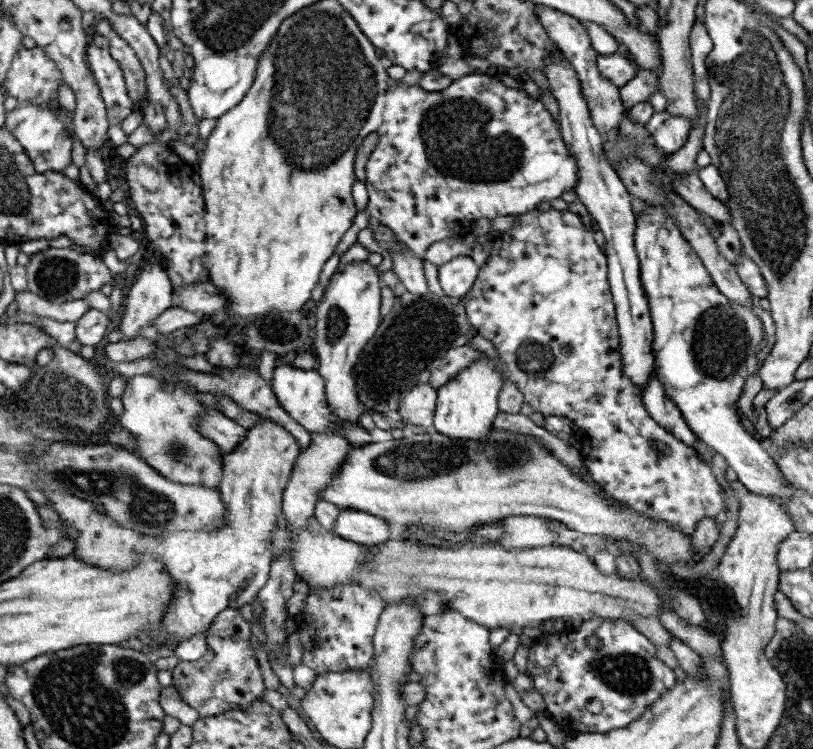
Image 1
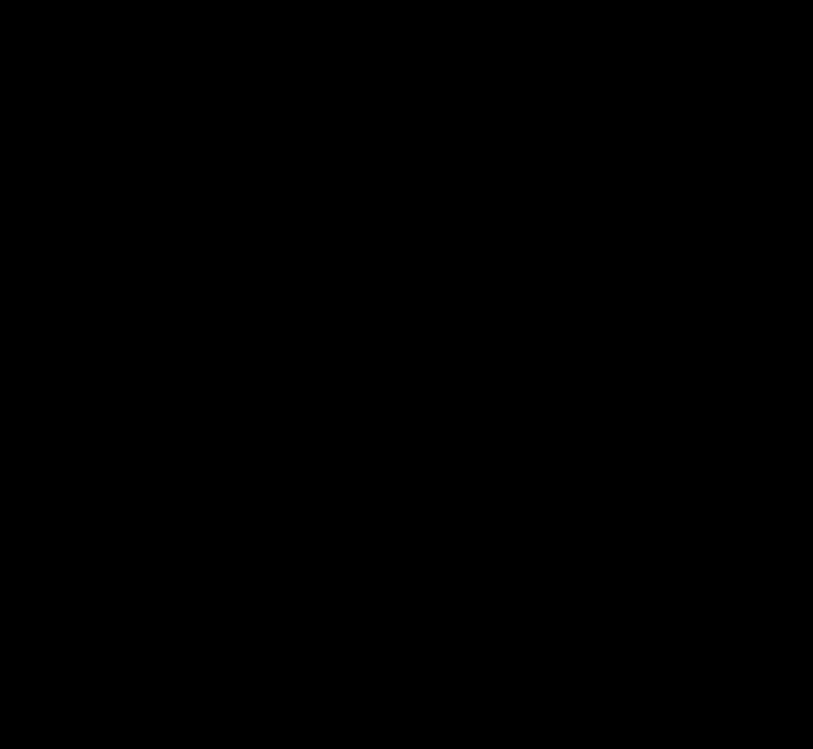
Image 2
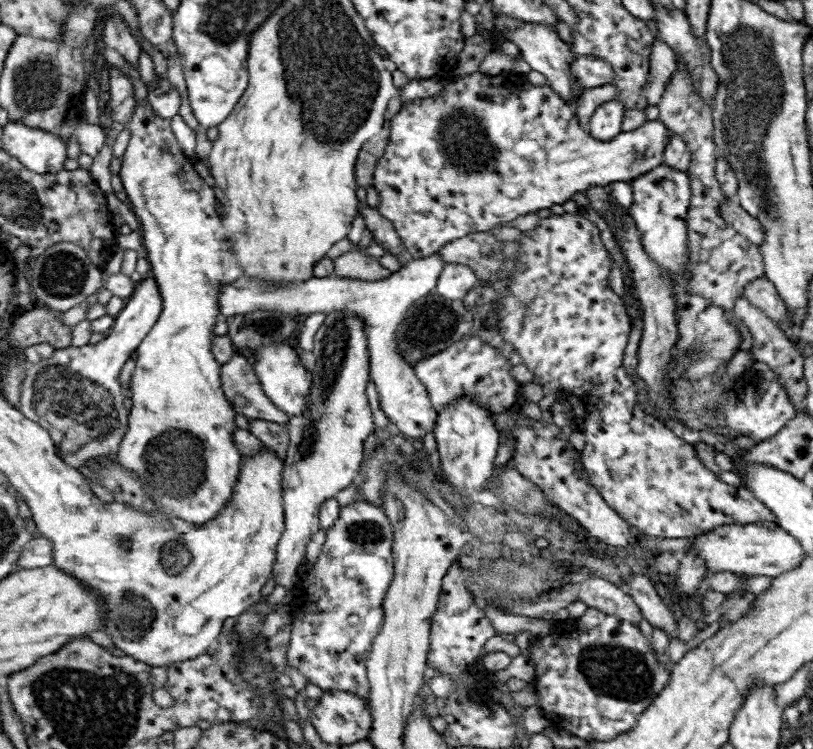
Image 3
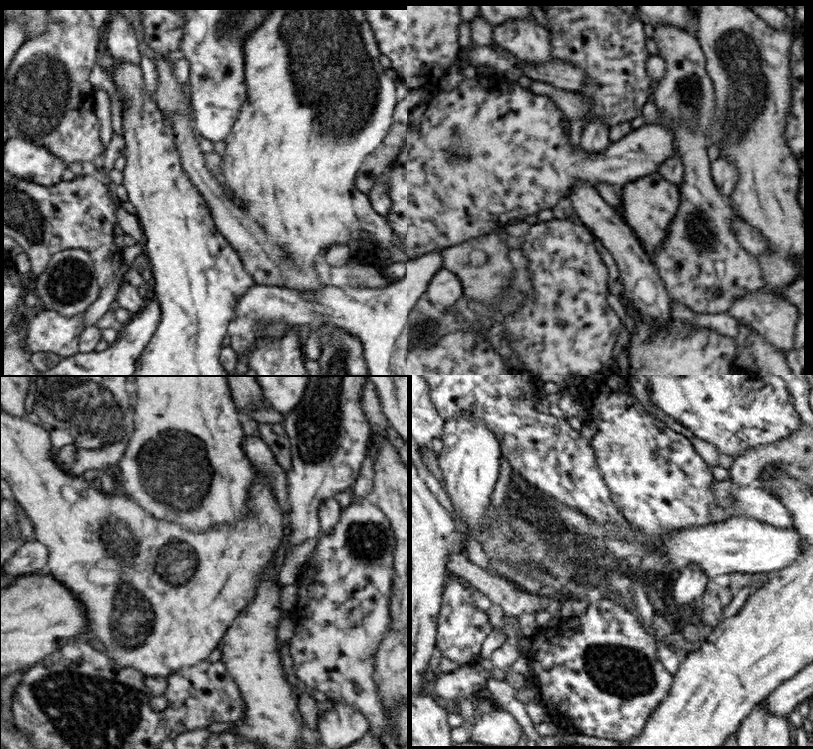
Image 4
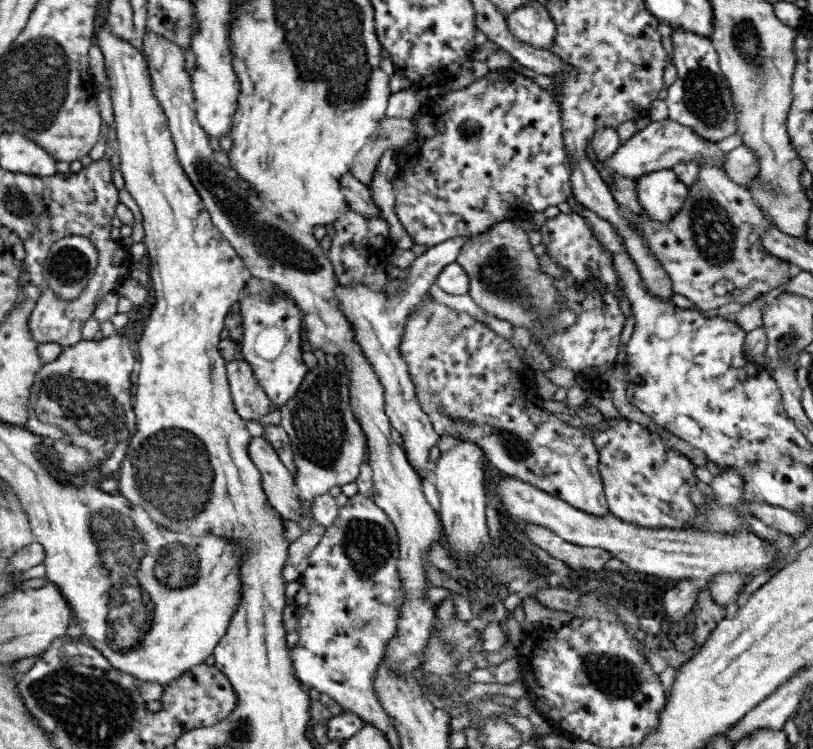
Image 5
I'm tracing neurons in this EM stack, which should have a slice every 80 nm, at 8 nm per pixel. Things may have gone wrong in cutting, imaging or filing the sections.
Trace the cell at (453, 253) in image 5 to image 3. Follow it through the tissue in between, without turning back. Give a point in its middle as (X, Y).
(380, 304)

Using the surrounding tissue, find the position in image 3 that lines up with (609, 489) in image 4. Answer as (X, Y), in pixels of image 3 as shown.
(604, 492)

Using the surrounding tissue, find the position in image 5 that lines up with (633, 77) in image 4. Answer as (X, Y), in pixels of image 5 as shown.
(643, 72)

